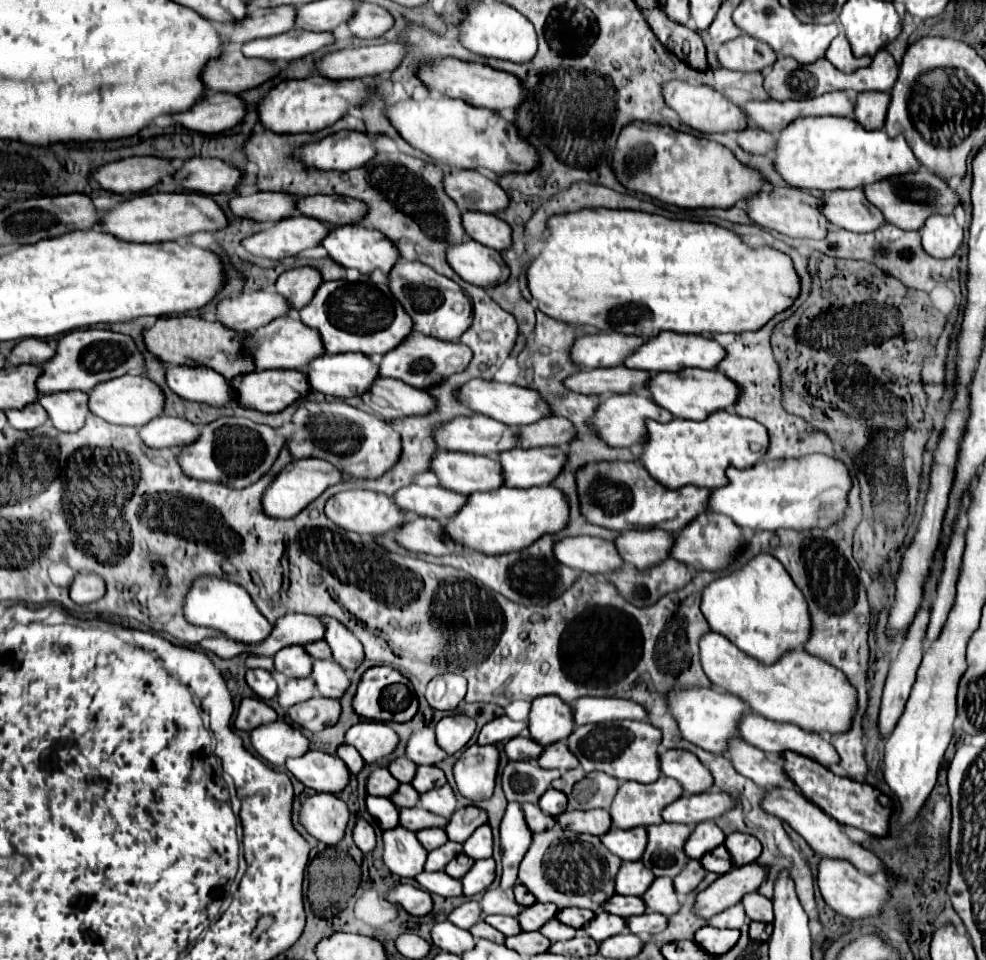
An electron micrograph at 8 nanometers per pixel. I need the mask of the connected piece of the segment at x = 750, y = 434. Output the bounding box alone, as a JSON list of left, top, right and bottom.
[640,411,768,489]

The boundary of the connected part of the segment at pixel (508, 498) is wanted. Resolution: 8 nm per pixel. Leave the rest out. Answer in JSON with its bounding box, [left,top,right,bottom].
[444,485,568,555]

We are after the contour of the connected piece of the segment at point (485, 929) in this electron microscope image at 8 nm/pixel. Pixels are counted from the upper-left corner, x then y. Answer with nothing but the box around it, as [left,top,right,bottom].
[468,921,504,943]

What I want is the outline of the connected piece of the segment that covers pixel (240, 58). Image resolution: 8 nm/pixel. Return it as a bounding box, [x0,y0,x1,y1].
[202,43,276,93]

